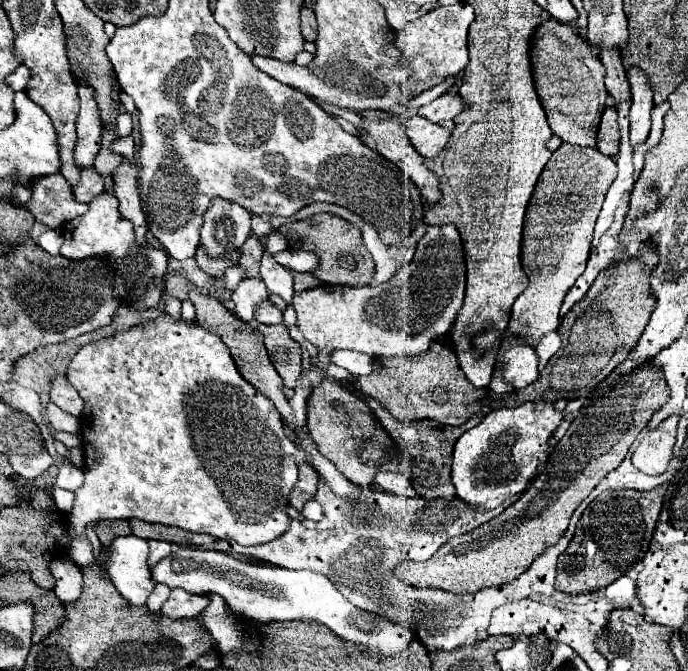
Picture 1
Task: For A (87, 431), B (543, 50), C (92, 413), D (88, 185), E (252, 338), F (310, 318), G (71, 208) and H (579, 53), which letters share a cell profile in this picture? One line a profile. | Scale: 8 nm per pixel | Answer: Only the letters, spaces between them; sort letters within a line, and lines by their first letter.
A C
B H
D
E
F
G

